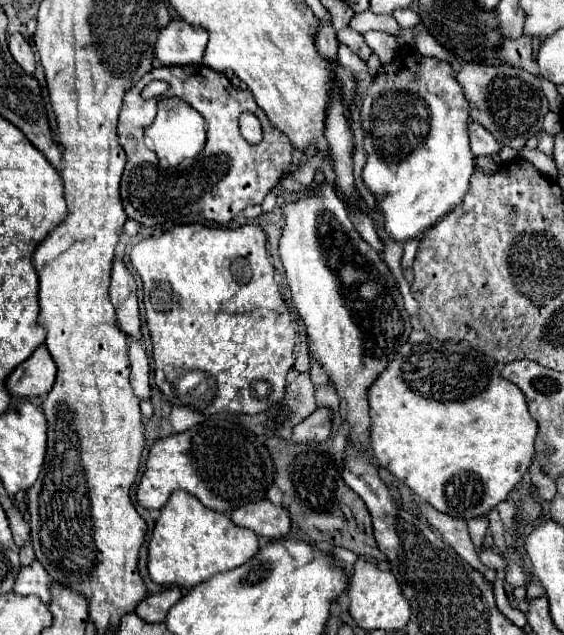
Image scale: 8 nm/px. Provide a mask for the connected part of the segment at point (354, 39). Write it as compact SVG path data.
M344 27L342 31L338 31L338 39L340 39L342 43L346 43L362 61L368 61L368 57L372 55L372 49L366 45L364 35L356 33L356 31L350 29L350 27Z

